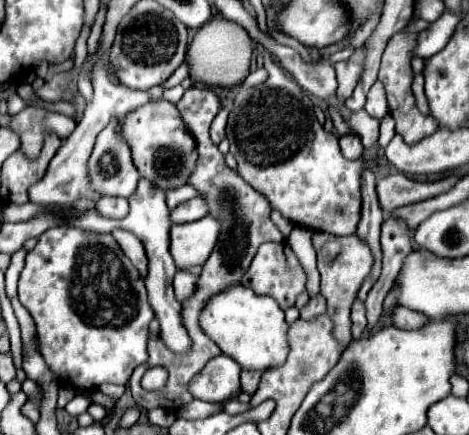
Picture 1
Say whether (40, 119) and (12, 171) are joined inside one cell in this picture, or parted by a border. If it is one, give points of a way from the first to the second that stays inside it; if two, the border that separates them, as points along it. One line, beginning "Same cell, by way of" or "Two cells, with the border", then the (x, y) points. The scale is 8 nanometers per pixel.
Two cells, with the border (20, 150), (27, 157), (30, 157), (30, 160), (33, 160), (41, 152), (44, 132), (56, 133), (62, 140)

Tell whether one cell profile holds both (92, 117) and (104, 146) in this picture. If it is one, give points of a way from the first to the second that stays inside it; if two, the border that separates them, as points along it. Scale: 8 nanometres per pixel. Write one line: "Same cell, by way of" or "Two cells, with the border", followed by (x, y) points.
Two cells, with the border (100, 197), (89, 183), (88, 160), (98, 134), (114, 118), (122, 118)

